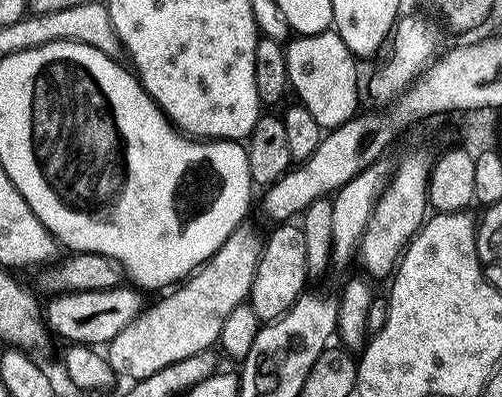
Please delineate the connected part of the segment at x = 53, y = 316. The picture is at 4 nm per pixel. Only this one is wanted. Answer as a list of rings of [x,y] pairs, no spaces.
[[[118,288],[113,291],[74,292],[58,295],[52,299],[54,301],[51,304],[48,303],[46,305],[46,323],[54,335],[58,336],[59,334],[61,337],[69,340],[67,341],[68,343],[94,348],[110,345],[117,338],[118,334],[121,334],[123,330],[127,329],[138,318],[145,308],[142,298],[144,295],[140,291],[133,288],[125,289]]]

